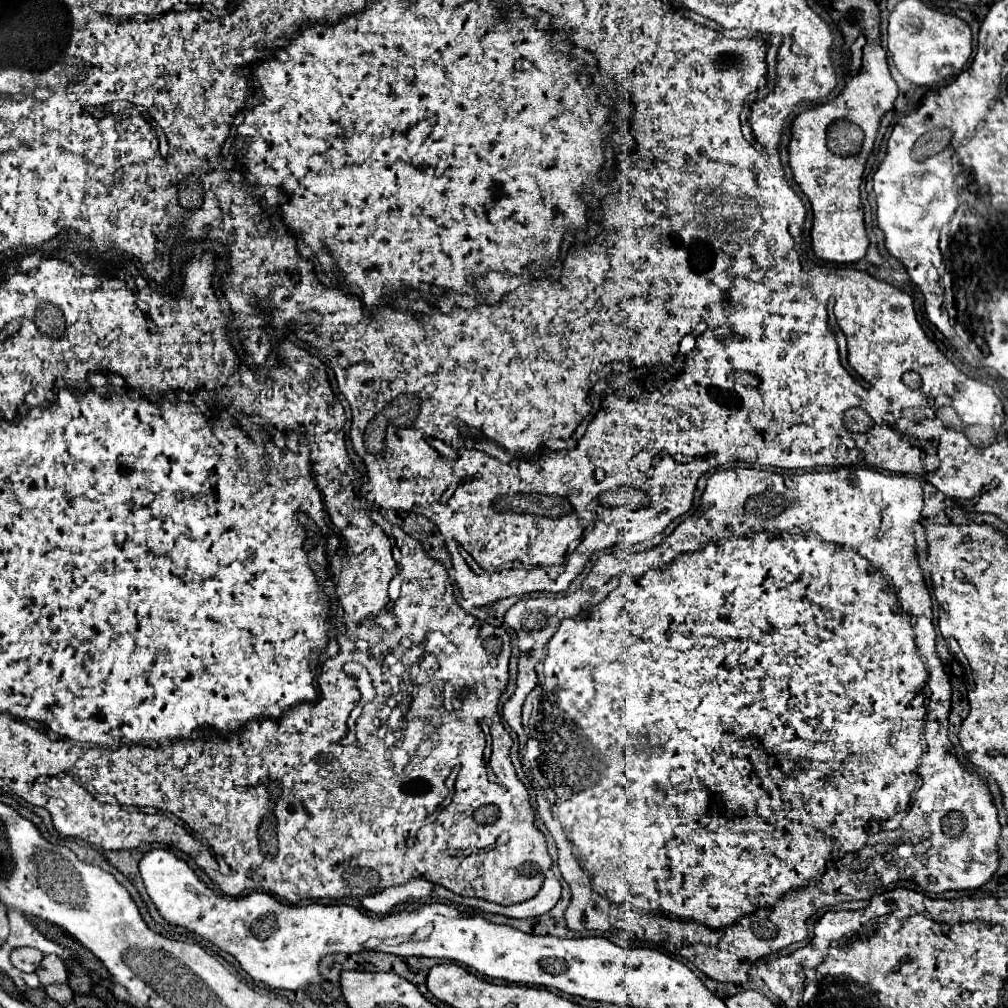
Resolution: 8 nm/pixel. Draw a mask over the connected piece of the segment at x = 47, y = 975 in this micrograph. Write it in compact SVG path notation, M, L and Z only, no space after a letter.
M45 955L39 969L37 969L37 975L39 975L43 987L47 987L51 983L65 983L67 981L65 963L57 955Z

